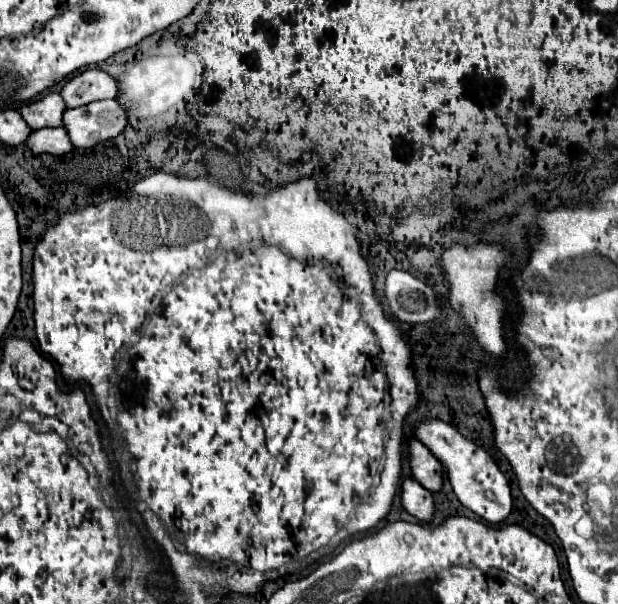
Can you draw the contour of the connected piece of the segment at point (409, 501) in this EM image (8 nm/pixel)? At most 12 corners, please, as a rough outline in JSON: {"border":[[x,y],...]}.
{"border":[[408,478],[402,506],[420,522],[434,516],[434,494]]}

